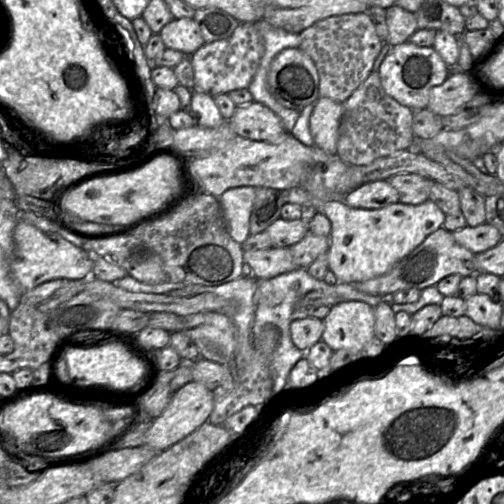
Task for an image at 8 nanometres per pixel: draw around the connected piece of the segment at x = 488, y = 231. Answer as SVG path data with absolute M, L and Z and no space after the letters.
M483 223L476 227L465 226L452 233L455 241L474 255L497 246L503 239L493 226Z

